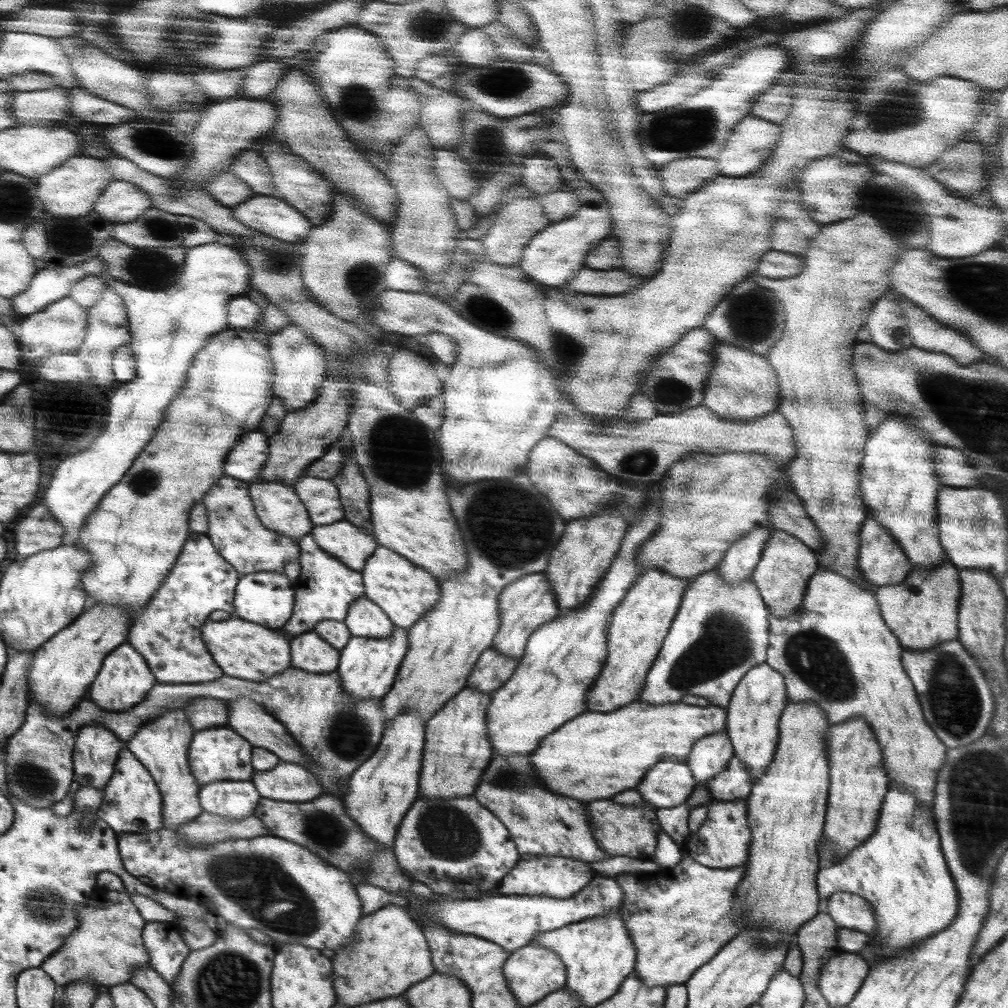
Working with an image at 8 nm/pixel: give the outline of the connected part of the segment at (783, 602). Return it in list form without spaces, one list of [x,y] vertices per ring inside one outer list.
[[[771,528],[770,537],[764,545],[760,561],[752,572],[752,580],[759,588],[766,606],[775,616],[787,618],[795,614],[803,605],[804,593],[812,574],[819,568],[819,559],[815,551],[788,531]]]

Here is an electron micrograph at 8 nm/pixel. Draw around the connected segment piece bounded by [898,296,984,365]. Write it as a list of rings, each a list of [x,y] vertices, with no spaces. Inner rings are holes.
[[[898,296],[900,302],[904,302],[902,307],[902,313],[909,320],[908,326],[911,335],[913,336],[912,342],[914,347],[920,347],[921,349],[929,350],[930,352],[941,352],[951,356],[958,364],[966,365],[972,364],[972,362],[981,362],[983,352],[980,348],[976,347],[976,344],[962,332],[950,328],[950,326],[944,326],[940,324],[938,320],[934,319],[928,312],[920,308],[916,304],[912,304],[910,300],[904,300],[902,296]]]

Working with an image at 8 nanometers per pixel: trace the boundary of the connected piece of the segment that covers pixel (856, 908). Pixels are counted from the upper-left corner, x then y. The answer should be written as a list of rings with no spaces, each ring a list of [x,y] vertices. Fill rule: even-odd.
[[[836,893],[825,901],[828,913],[838,927],[864,931],[871,934],[876,929],[875,907],[868,899],[851,893]]]

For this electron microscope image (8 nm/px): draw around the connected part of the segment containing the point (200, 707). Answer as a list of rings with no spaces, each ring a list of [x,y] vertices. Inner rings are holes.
[[[218,698],[197,699],[192,705],[186,707],[186,712],[198,732],[228,726],[230,723],[230,703]]]

